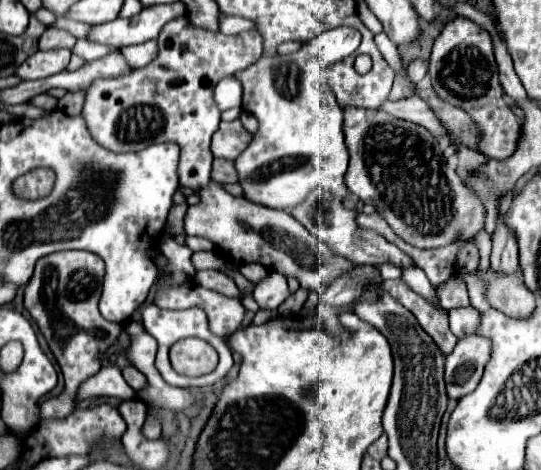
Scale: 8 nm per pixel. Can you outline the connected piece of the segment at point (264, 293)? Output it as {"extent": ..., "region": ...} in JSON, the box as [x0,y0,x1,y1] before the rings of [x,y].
{"extent":[253,272,291,310],"region":[[[271,272],[263,282],[259,282],[255,286],[255,292],[253,292],[253,298],[257,300],[261,310],[279,308],[289,296],[291,296],[291,292],[289,292],[287,280],[279,272]]]}

